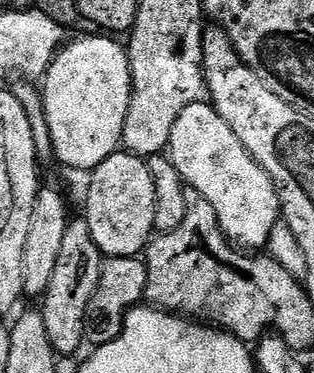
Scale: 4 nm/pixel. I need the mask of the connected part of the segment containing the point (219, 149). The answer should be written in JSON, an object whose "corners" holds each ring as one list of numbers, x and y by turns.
{"corners":[[198,100,179,114,167,152,186,185,211,202,221,228,234,245,257,250,268,243,270,230,280,217,277,189,212,103]]}

